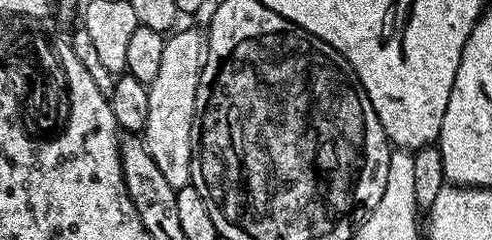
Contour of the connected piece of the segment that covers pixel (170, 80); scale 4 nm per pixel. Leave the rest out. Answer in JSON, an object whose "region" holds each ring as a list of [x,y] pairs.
{"region":[[[177,29],[166,38],[163,45],[163,58],[159,65],[159,74],[155,81],[148,83],[149,107],[147,125],[143,138],[151,157],[155,157],[155,165],[163,177],[167,177],[167,185],[187,187],[191,183],[191,129],[195,117],[195,97],[199,89],[199,77],[205,64],[206,36],[197,31],[181,31]]]}

